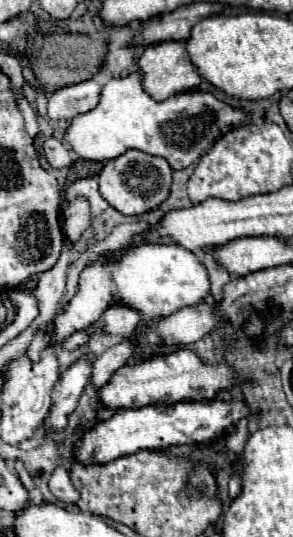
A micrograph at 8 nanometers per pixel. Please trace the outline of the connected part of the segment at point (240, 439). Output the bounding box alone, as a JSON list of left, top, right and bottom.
[226,417,248,457]

